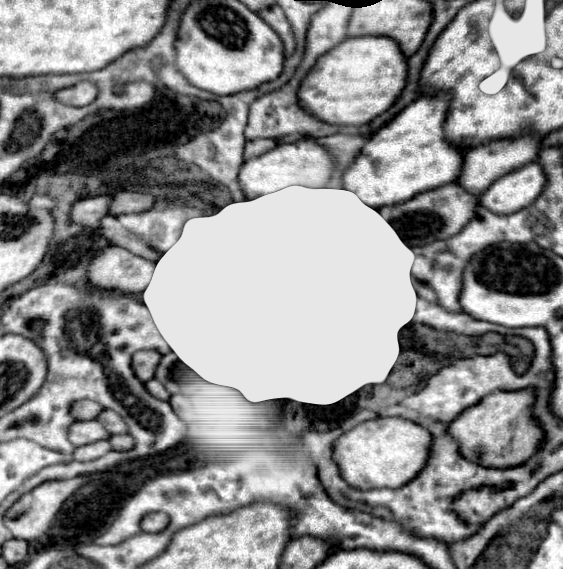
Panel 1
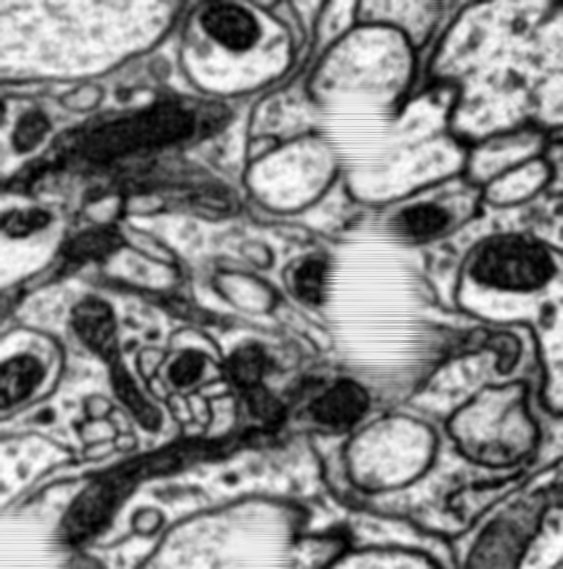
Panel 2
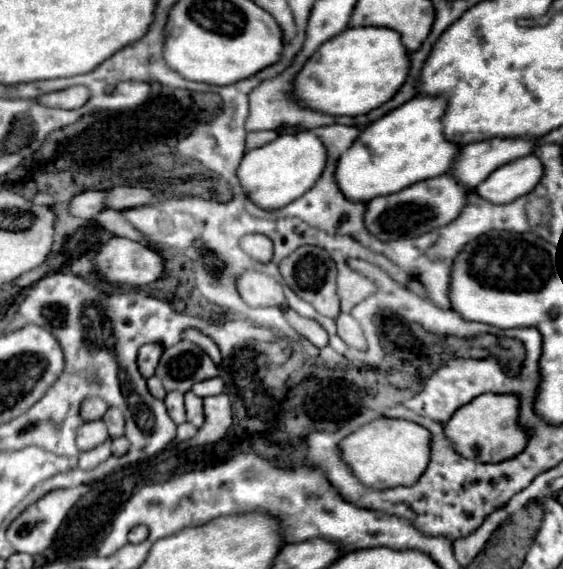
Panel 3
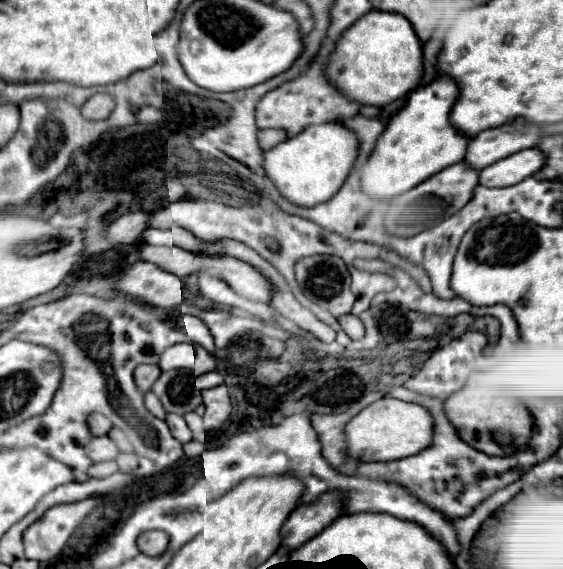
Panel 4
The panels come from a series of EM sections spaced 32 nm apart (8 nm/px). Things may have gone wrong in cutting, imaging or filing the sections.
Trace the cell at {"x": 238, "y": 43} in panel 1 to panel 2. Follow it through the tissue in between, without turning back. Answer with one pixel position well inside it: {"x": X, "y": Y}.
{"x": 234, "y": 47}

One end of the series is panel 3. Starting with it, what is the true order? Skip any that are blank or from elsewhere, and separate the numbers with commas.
3, 1, 2, 4

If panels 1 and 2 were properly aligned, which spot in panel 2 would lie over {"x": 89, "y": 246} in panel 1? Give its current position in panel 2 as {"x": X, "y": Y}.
{"x": 96, "y": 243}

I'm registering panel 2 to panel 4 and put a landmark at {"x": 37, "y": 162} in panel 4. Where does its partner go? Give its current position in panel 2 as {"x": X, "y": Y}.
{"x": 22, "y": 144}

